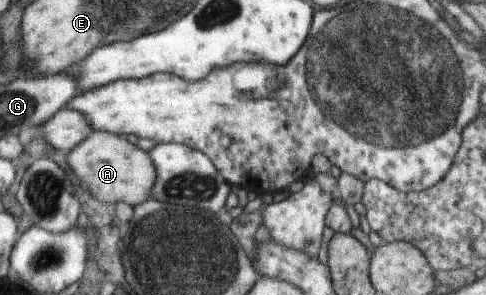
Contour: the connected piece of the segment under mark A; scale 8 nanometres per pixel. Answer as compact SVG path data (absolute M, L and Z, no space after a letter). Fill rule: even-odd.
M93 131L68 154L68 164L73 169L83 186L87 184L91 194L101 202L111 204L127 203L133 207L144 203L150 198L151 189L156 181L156 168L147 151L127 141L123 135L109 131Z

